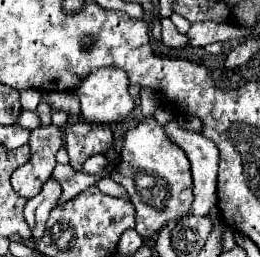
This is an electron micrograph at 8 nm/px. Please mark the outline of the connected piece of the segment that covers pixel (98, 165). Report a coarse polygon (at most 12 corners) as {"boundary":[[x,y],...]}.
{"boundary":[[105,155],[89,157],[83,165],[83,171],[97,175],[105,171]]}

